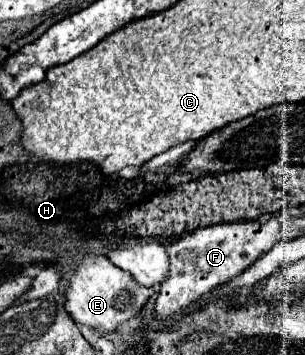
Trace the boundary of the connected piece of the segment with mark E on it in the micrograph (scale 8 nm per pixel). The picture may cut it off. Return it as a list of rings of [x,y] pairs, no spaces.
[[[87,255],[75,265],[75,271],[69,279],[65,307],[77,323],[107,335],[117,331],[117,327],[121,327],[131,317],[139,315],[153,295],[155,295],[155,287],[149,289],[141,287],[127,271],[121,271],[109,259]]]

